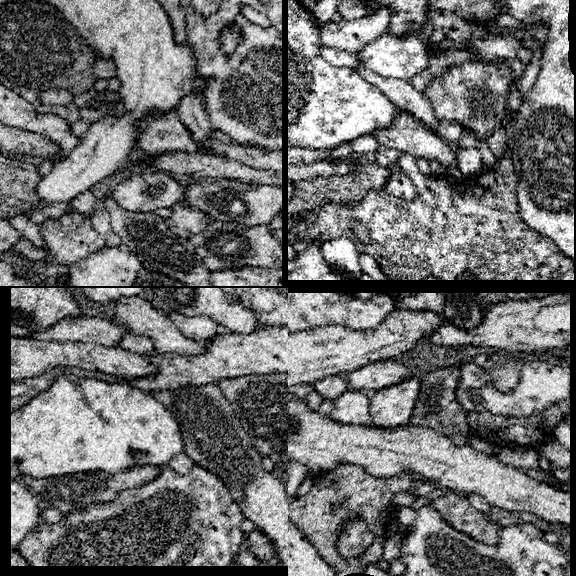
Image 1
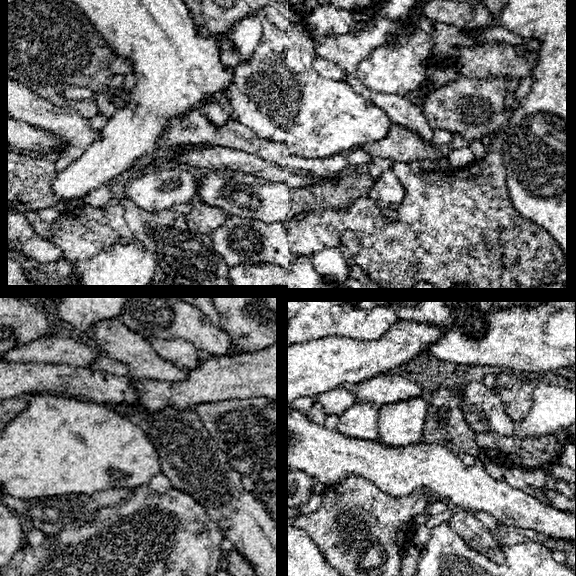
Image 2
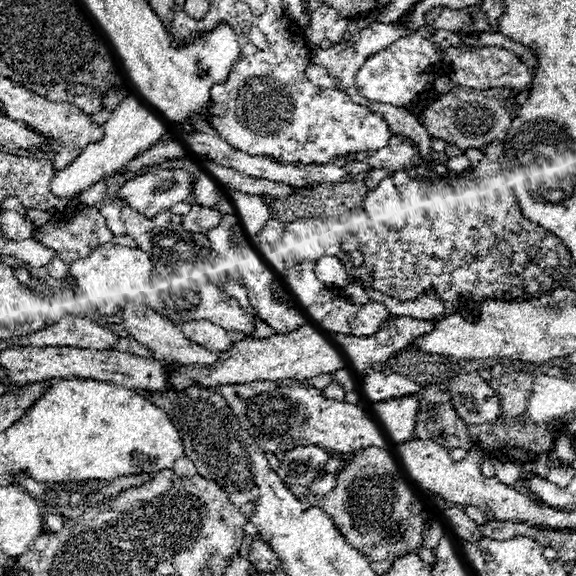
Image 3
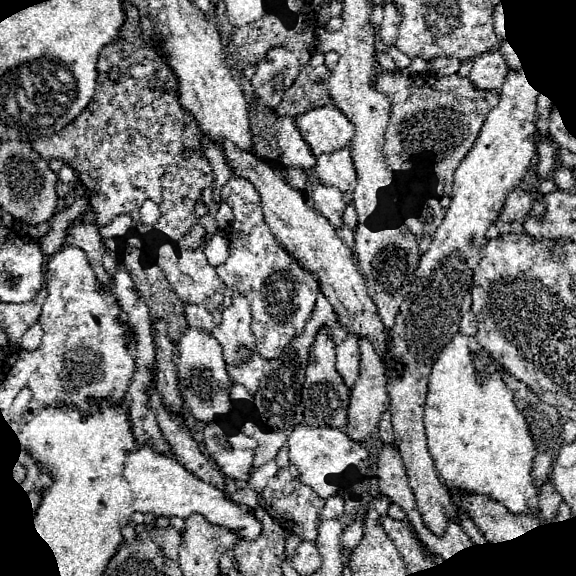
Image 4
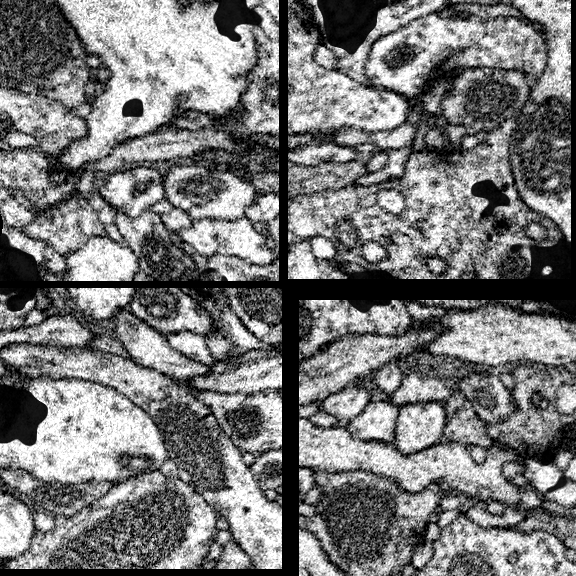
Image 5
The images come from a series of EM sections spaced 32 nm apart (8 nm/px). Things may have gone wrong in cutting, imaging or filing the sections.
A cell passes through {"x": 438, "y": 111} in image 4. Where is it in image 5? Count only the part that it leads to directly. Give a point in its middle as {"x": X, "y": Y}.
{"x": 370, "y": 528}

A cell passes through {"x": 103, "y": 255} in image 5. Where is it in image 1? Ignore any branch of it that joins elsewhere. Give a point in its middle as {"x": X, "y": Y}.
{"x": 105, "y": 279}

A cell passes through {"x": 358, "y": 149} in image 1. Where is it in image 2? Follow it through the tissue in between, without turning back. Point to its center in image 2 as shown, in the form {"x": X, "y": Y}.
{"x": 358, "y": 157}

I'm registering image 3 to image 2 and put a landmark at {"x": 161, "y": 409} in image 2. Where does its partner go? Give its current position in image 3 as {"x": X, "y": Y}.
{"x": 187, "y": 392}

